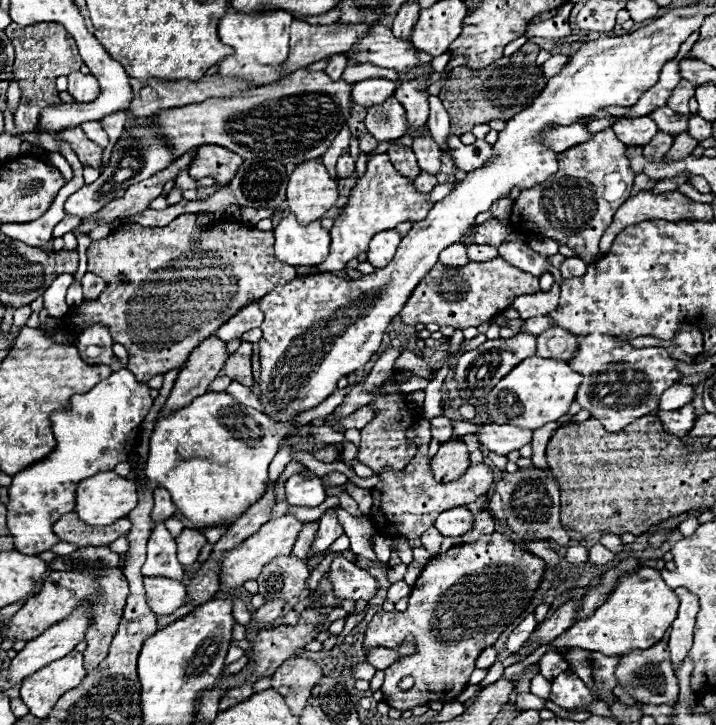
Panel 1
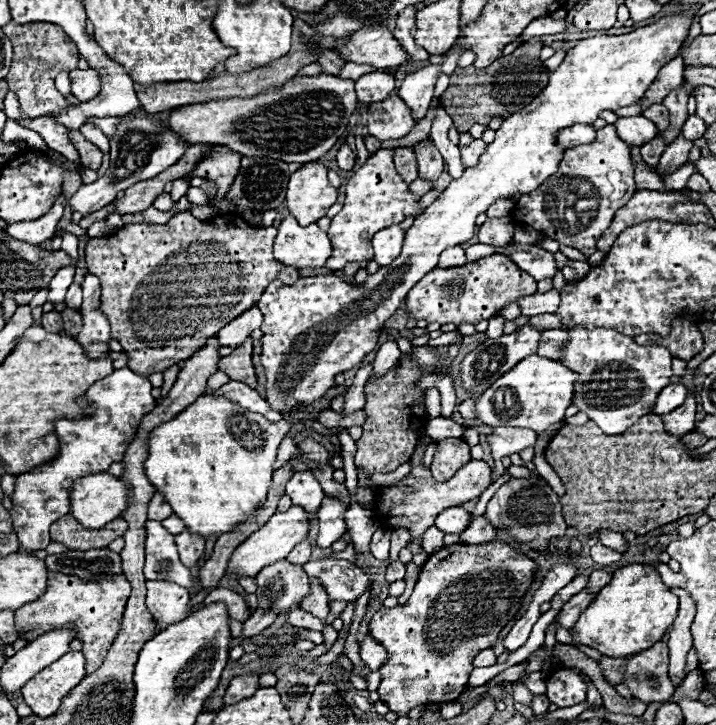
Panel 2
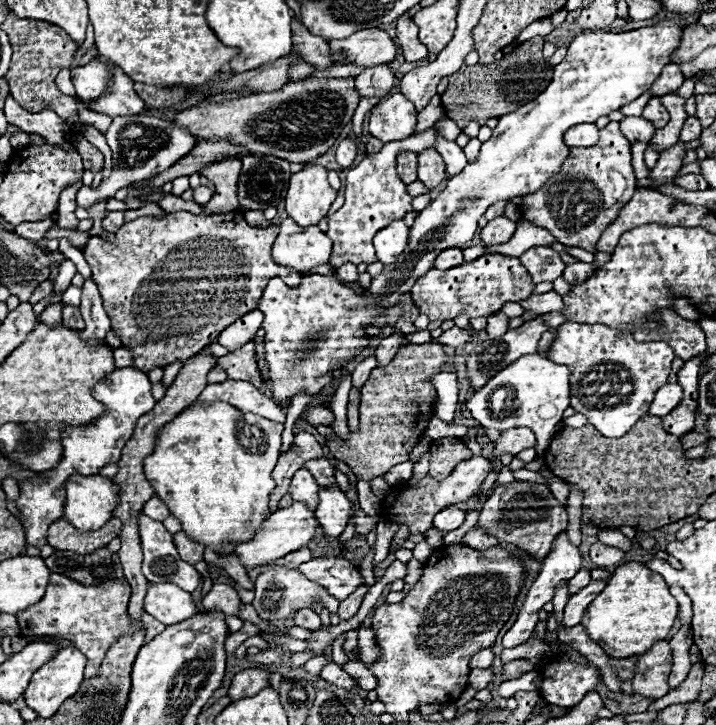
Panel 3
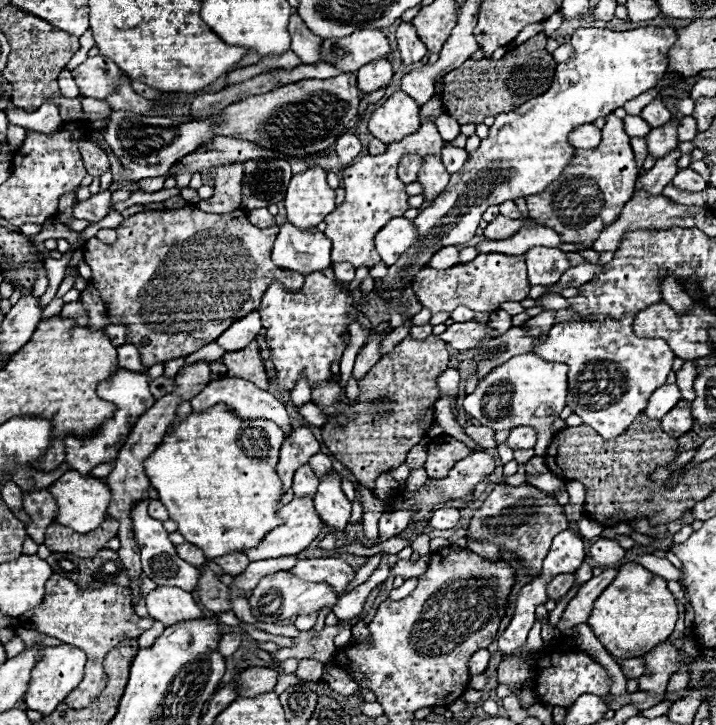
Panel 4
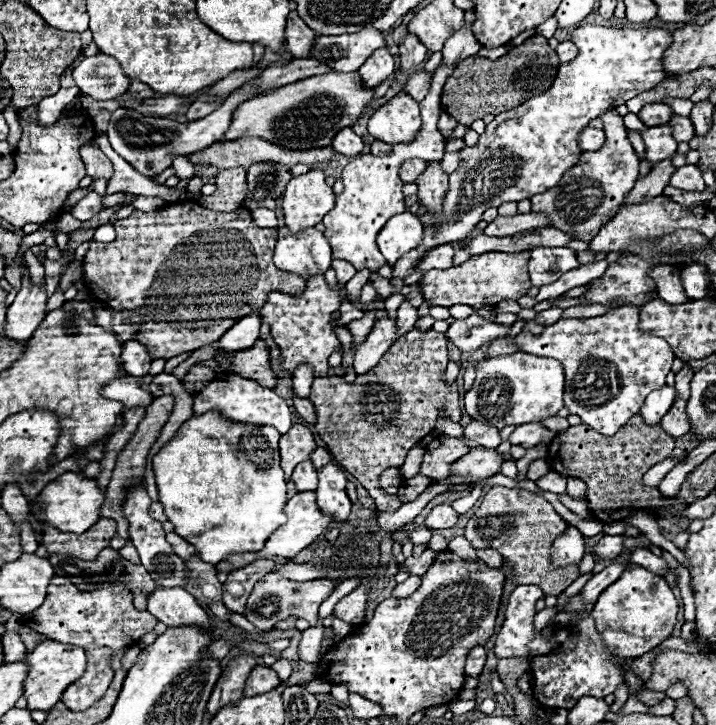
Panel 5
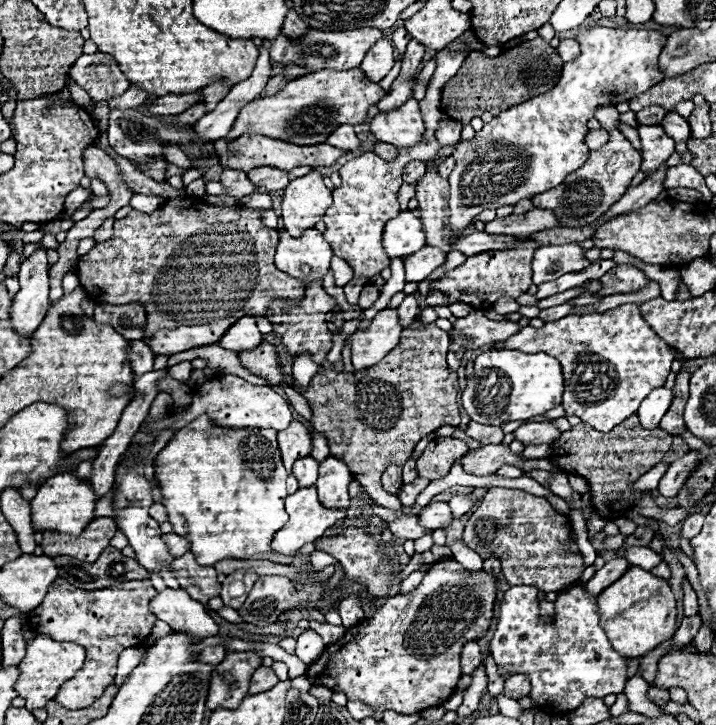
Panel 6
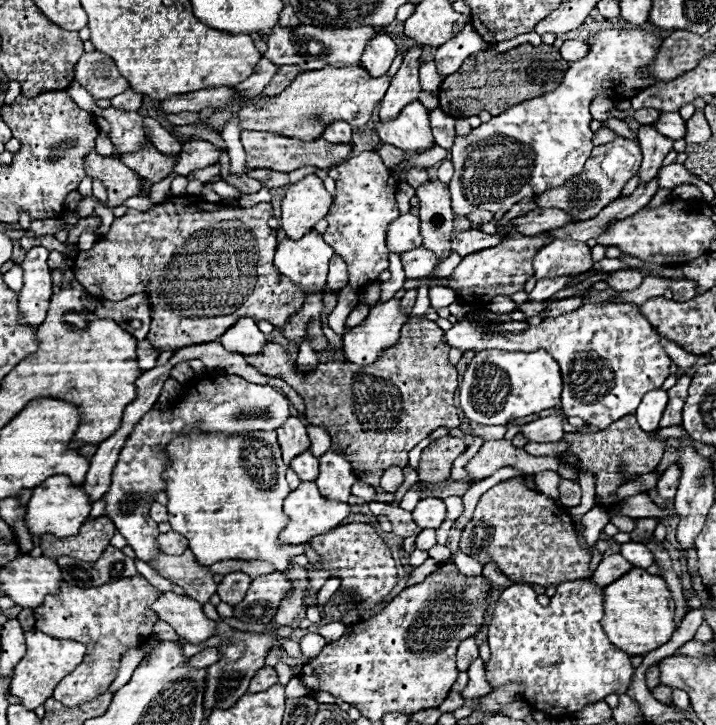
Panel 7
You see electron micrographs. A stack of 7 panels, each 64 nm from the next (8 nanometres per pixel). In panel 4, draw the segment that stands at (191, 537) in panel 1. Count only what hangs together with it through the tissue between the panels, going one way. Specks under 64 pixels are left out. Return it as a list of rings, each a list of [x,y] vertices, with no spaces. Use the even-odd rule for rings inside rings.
[[[172,532],[172,534],[170,534],[170,540],[172,540],[172,544],[176,546],[176,552],[178,552],[178,556],[182,556],[182,560],[186,560],[186,562],[190,562],[190,564],[194,564],[194,566],[206,564],[204,552],[202,552],[200,548],[196,548],[194,544],[186,542],[178,532]]]

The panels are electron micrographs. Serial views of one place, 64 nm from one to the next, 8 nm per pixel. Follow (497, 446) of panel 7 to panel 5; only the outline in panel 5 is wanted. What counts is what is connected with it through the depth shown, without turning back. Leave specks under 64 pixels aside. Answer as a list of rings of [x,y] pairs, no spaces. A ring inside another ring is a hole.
[[[472,448],[466,456],[456,460],[452,472],[458,476],[468,476],[472,480],[494,476],[500,470],[504,456],[494,448]]]

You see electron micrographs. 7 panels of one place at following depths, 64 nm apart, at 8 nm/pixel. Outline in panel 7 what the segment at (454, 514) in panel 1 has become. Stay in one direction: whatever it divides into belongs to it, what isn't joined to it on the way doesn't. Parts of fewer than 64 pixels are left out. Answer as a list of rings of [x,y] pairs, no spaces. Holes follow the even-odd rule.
[[[422,498],[412,516],[420,528],[438,528],[446,518],[446,504],[440,498]]]

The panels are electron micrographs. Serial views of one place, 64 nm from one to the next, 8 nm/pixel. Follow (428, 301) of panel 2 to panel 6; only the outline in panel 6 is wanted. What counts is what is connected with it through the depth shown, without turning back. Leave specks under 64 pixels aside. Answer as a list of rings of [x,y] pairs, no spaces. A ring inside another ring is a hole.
[[[518,240],[514,250],[490,250],[490,252],[474,254],[474,256],[466,258],[466,262],[462,266],[450,270],[444,278],[432,280],[430,290],[446,292],[450,296],[450,300],[454,300],[454,302],[462,300],[464,294],[478,296],[482,300],[482,304],[492,304],[494,300],[498,300],[502,296],[518,298],[532,284],[530,264],[532,264],[532,254],[536,252],[536,248],[538,248],[538,242],[534,242],[534,240]]]

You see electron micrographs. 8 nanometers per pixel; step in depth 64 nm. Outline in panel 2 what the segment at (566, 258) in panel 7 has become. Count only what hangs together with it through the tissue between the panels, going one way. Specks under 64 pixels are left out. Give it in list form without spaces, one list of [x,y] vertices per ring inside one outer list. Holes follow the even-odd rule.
[[[528,246],[528,248],[516,248],[510,258],[526,270],[534,280],[544,280],[544,278],[554,278],[554,274],[560,270],[556,266],[556,258],[552,252],[538,248],[538,246]]]

